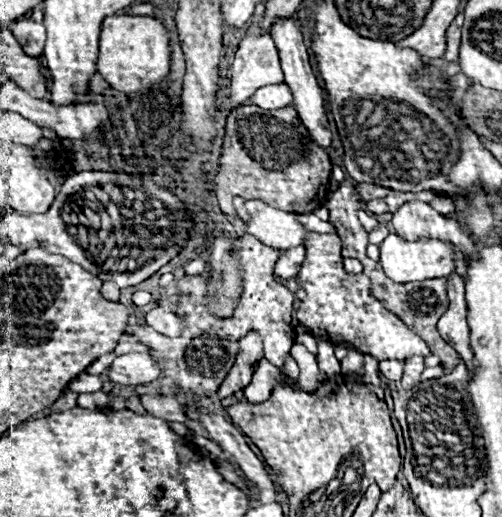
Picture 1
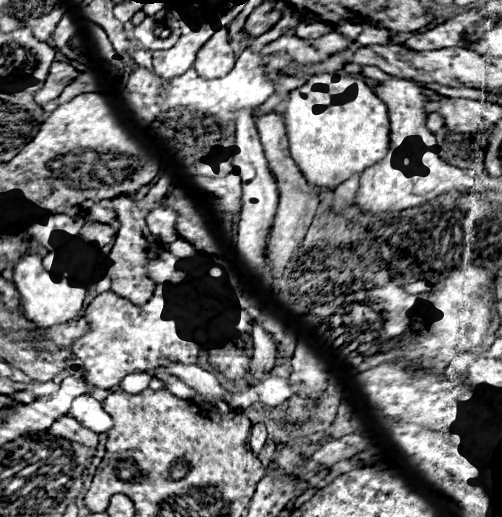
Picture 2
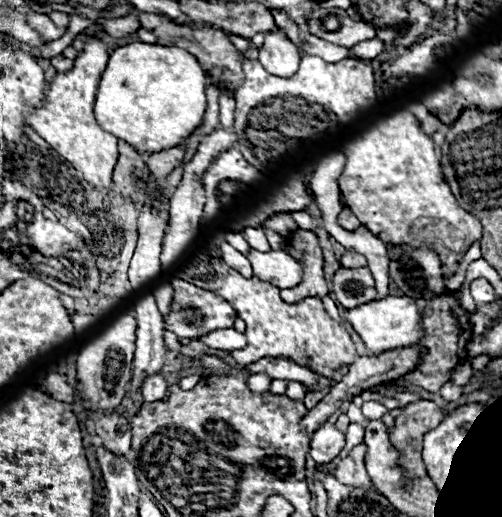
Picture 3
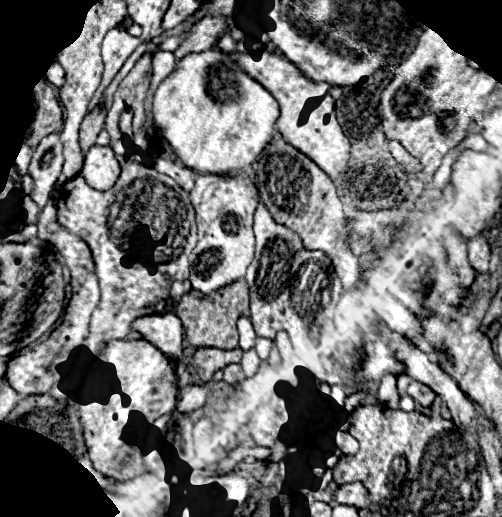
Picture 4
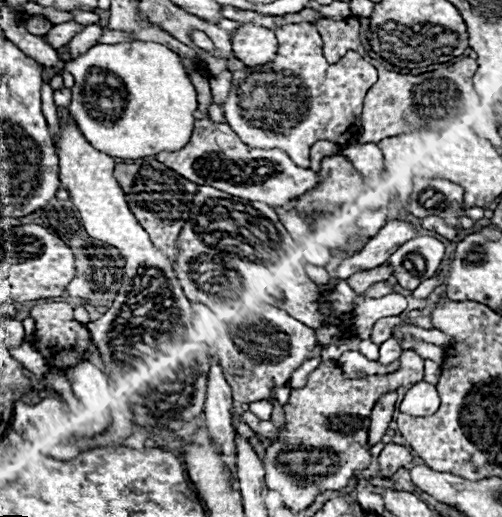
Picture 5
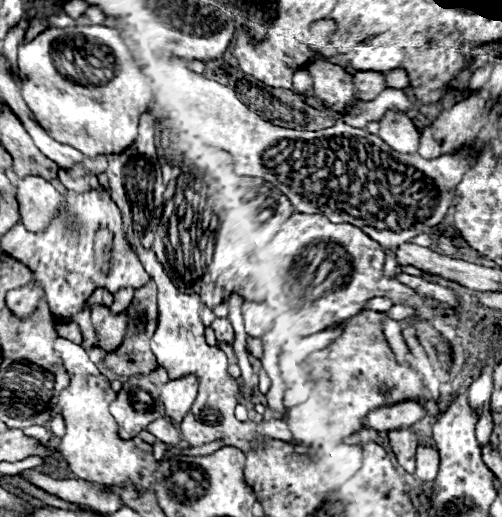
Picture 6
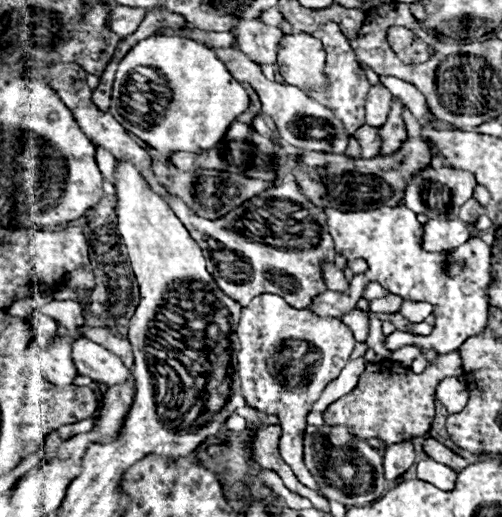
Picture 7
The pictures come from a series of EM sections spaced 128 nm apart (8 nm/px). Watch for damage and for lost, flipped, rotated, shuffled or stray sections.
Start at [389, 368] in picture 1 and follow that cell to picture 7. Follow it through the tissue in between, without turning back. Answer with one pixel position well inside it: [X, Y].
[451, 392]

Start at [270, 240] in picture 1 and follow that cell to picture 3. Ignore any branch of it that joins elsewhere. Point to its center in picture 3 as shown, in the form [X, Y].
[279, 268]

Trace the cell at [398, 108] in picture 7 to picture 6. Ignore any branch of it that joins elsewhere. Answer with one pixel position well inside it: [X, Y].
[111, 329]

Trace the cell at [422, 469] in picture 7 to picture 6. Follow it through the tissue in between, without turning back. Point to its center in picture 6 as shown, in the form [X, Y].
[428, 468]

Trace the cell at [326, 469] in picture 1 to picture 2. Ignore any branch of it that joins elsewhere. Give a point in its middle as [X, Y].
[151, 431]

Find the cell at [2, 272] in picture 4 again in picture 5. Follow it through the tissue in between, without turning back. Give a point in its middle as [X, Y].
[415, 30]

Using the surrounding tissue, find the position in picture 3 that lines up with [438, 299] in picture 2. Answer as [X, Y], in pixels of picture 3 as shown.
[16, 213]

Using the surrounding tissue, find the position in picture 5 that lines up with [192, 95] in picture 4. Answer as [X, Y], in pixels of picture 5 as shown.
[130, 77]

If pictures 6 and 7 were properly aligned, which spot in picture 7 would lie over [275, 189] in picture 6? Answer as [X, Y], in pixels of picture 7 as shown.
[218, 281]

